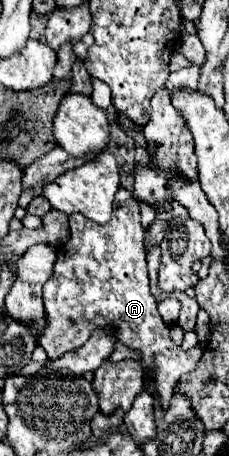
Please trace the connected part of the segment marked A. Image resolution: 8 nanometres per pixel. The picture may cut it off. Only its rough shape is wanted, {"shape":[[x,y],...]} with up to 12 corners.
{"shape":[[139,204],[69,216],[43,286],[51,360],[95,328],[143,352],[167,408],[201,360],[149,292]]}

